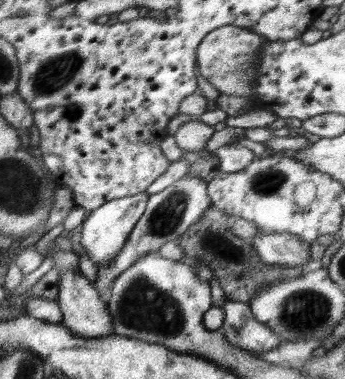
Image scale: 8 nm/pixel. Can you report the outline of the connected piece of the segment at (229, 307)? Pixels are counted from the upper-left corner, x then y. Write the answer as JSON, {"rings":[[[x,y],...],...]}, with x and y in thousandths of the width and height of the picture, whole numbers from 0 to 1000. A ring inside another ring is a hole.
{"rings":[[[661,794],[643,807],[649,892],[670,910],[716,926],[777,929],[814,910],[814,892],[791,865],[730,836],[716,797]]]}

